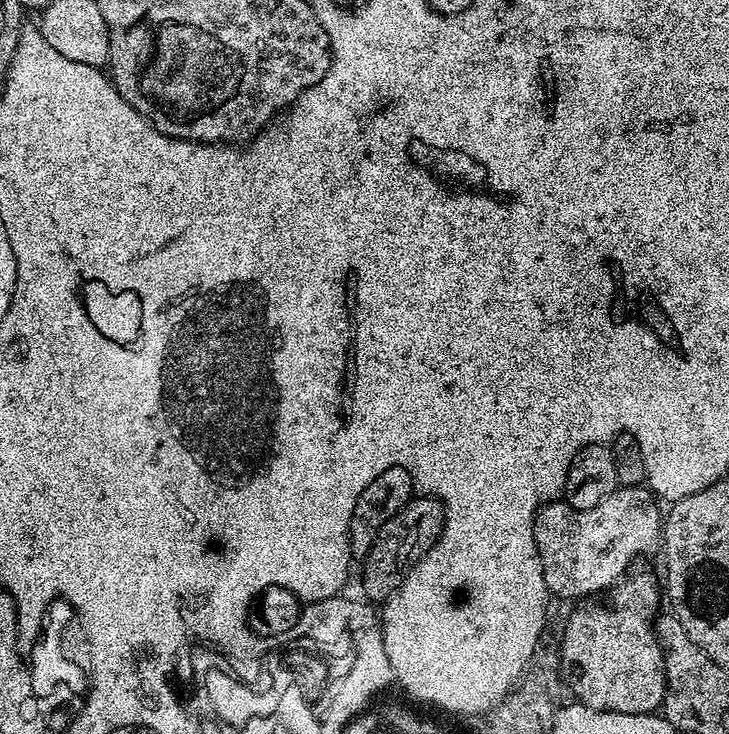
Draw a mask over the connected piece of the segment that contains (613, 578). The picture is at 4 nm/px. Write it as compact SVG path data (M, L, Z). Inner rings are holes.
M644 486L617 487L590 510L574 510L566 502L545 504L536 516L534 535L544 534L544 544L548 548L562 548L562 560L560 564L541 561L543 587L564 600L576 600L572 602L595 597L592 596L595 592L607 593L622 574L629 571L629 564L661 547L662 508L660 512L659 506L657 497ZM620 548L624 548L624 556L620 555ZM618 564L622 574L616 571Z

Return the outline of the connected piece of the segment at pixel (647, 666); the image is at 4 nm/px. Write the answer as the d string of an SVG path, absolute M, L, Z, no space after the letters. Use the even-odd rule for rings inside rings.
M634 572L611 589L608 604L588 602L573 607L576 609L564 628L564 641L558 644L563 683L587 708L646 714L655 713L664 703L664 655L654 627L656 607L660 600L662 604L662 588L650 573Z

